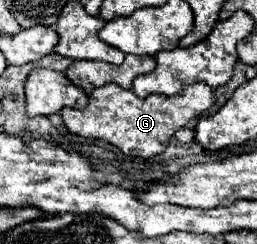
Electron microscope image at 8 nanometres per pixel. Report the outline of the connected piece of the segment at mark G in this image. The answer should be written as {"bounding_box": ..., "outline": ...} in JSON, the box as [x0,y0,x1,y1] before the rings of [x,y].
{"bounding_box":[62,82,214,158],"outline":[[[196,82],[184,88],[184,92],[178,96],[154,94],[148,98],[138,98],[132,90],[124,90],[118,84],[104,84],[90,94],[90,102],[84,110],[64,108],[62,118],[72,134],[114,144],[126,156],[150,158],[164,152],[174,132],[188,124],[192,118],[206,112],[214,100],[214,90],[204,82]]]}

